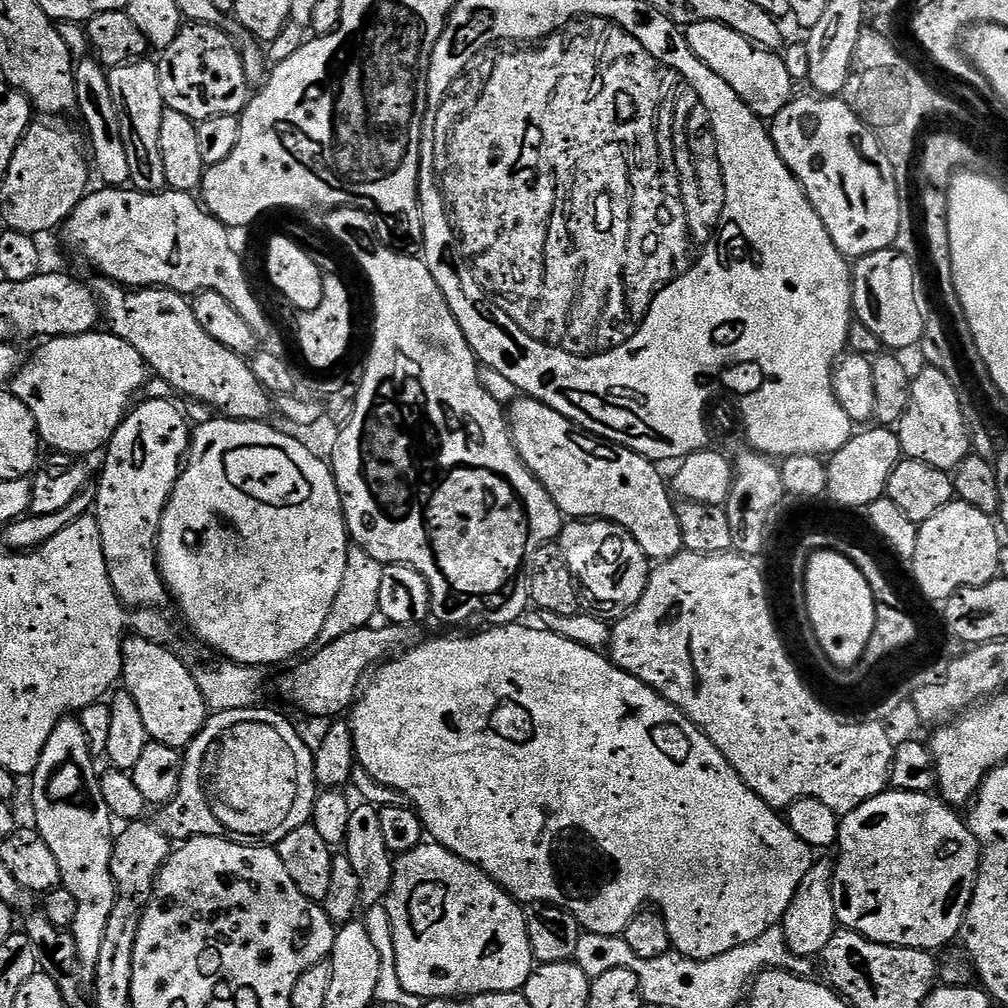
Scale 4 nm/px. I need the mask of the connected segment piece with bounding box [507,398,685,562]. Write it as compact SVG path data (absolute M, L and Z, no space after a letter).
M518 398L507 417L522 462L565 517L609 520L622 526L652 562L663 562L685 551L673 493L653 461L585 432L541 400Z

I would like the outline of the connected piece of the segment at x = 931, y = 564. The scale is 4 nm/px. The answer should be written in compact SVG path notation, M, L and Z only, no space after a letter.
M955 498L934 518L919 525L918 550L910 562L912 576L924 596L953 596L963 588L982 586L997 579L1000 568L1000 536L993 517Z

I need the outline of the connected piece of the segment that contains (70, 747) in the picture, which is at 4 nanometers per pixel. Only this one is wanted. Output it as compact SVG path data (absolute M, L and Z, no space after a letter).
M65 718L59 720L42 750L42 758L38 758L38 766L32 772L32 812L36 815L34 827L40 837L50 846L54 858L58 861L62 887L74 894L74 903L78 910L74 914L74 922L70 933L77 947L77 958L84 970L95 969L98 954L102 947L102 937L106 934L106 921L110 919L110 910L114 910L116 901L116 883L112 873L112 846L114 843L114 817L106 806L106 798L102 798L100 776L96 772L97 761L86 742L86 734L82 730L79 719Z

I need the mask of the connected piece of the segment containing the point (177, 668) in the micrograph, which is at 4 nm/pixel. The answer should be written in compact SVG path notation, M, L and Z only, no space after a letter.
M135 634L125 635L122 646L122 688L138 705L149 741L187 749L208 721L208 703L194 682L194 674L170 650Z

